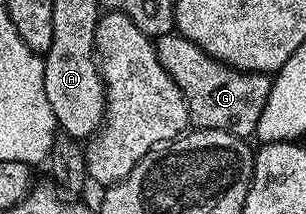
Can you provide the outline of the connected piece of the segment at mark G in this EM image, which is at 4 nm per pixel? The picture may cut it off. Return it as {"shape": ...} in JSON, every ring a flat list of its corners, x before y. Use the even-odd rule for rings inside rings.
{"shape":[[175,31,164,36,155,37,156,57,162,62,162,70,174,78,178,90,182,90,182,98,186,98,188,119,193,129,205,128,206,130,222,130,235,136,251,137,258,126,258,118,262,118,262,110,272,89,272,76,267,72,243,72,231,68,228,64,216,60,206,54,195,42,187,40]]}

